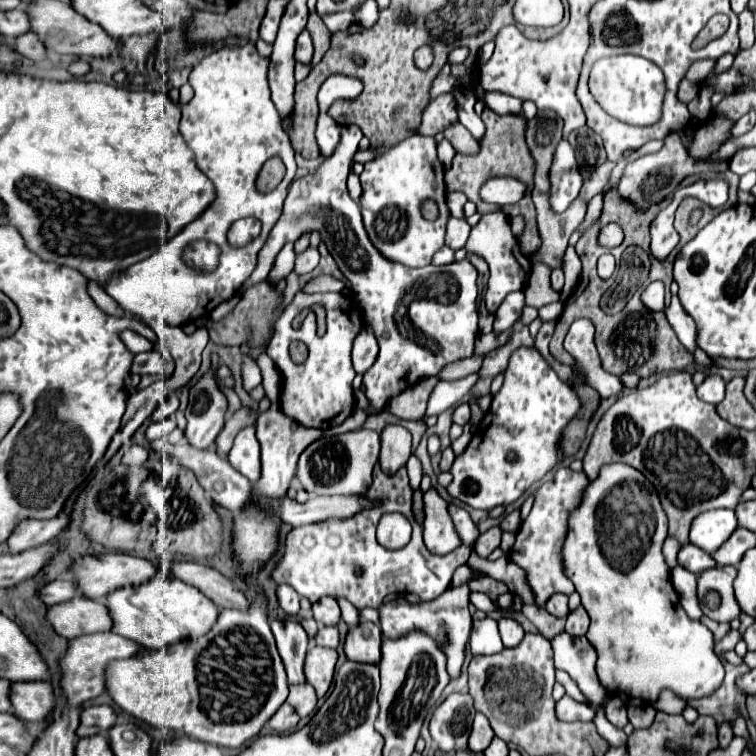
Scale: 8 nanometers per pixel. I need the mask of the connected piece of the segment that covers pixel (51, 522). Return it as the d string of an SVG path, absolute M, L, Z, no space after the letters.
M65 507L55 519L43 519L43 521L25 519L23 523L19 523L19 527L15 527L15 531L11 533L11 539L7 539L9 551L21 553L25 549L33 549L43 543L49 543L61 533L61 529L67 527L69 513L71 513L71 507Z

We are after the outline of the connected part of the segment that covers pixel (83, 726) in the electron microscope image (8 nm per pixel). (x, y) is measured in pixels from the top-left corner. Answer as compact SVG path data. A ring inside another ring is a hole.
M93 705L81 711L81 721L75 731L79 737L89 737L97 733L105 733L115 725L115 713L109 705Z

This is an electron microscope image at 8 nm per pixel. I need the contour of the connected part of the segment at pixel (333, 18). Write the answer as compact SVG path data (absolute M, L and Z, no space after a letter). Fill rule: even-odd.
M345 11L345 13L331 13L331 15L323 15L321 19L327 25L327 29L331 33L335 33L335 31L345 31L353 23L353 13L349 13L349 11Z

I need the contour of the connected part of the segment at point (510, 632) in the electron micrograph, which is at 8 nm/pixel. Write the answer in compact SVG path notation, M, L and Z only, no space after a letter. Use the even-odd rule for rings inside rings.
M503 617L503 619L499 621L499 633L501 633L503 645L505 645L507 649L517 647L517 645L523 641L523 635L525 635L523 627L521 627L515 619L511 619L511 617Z

